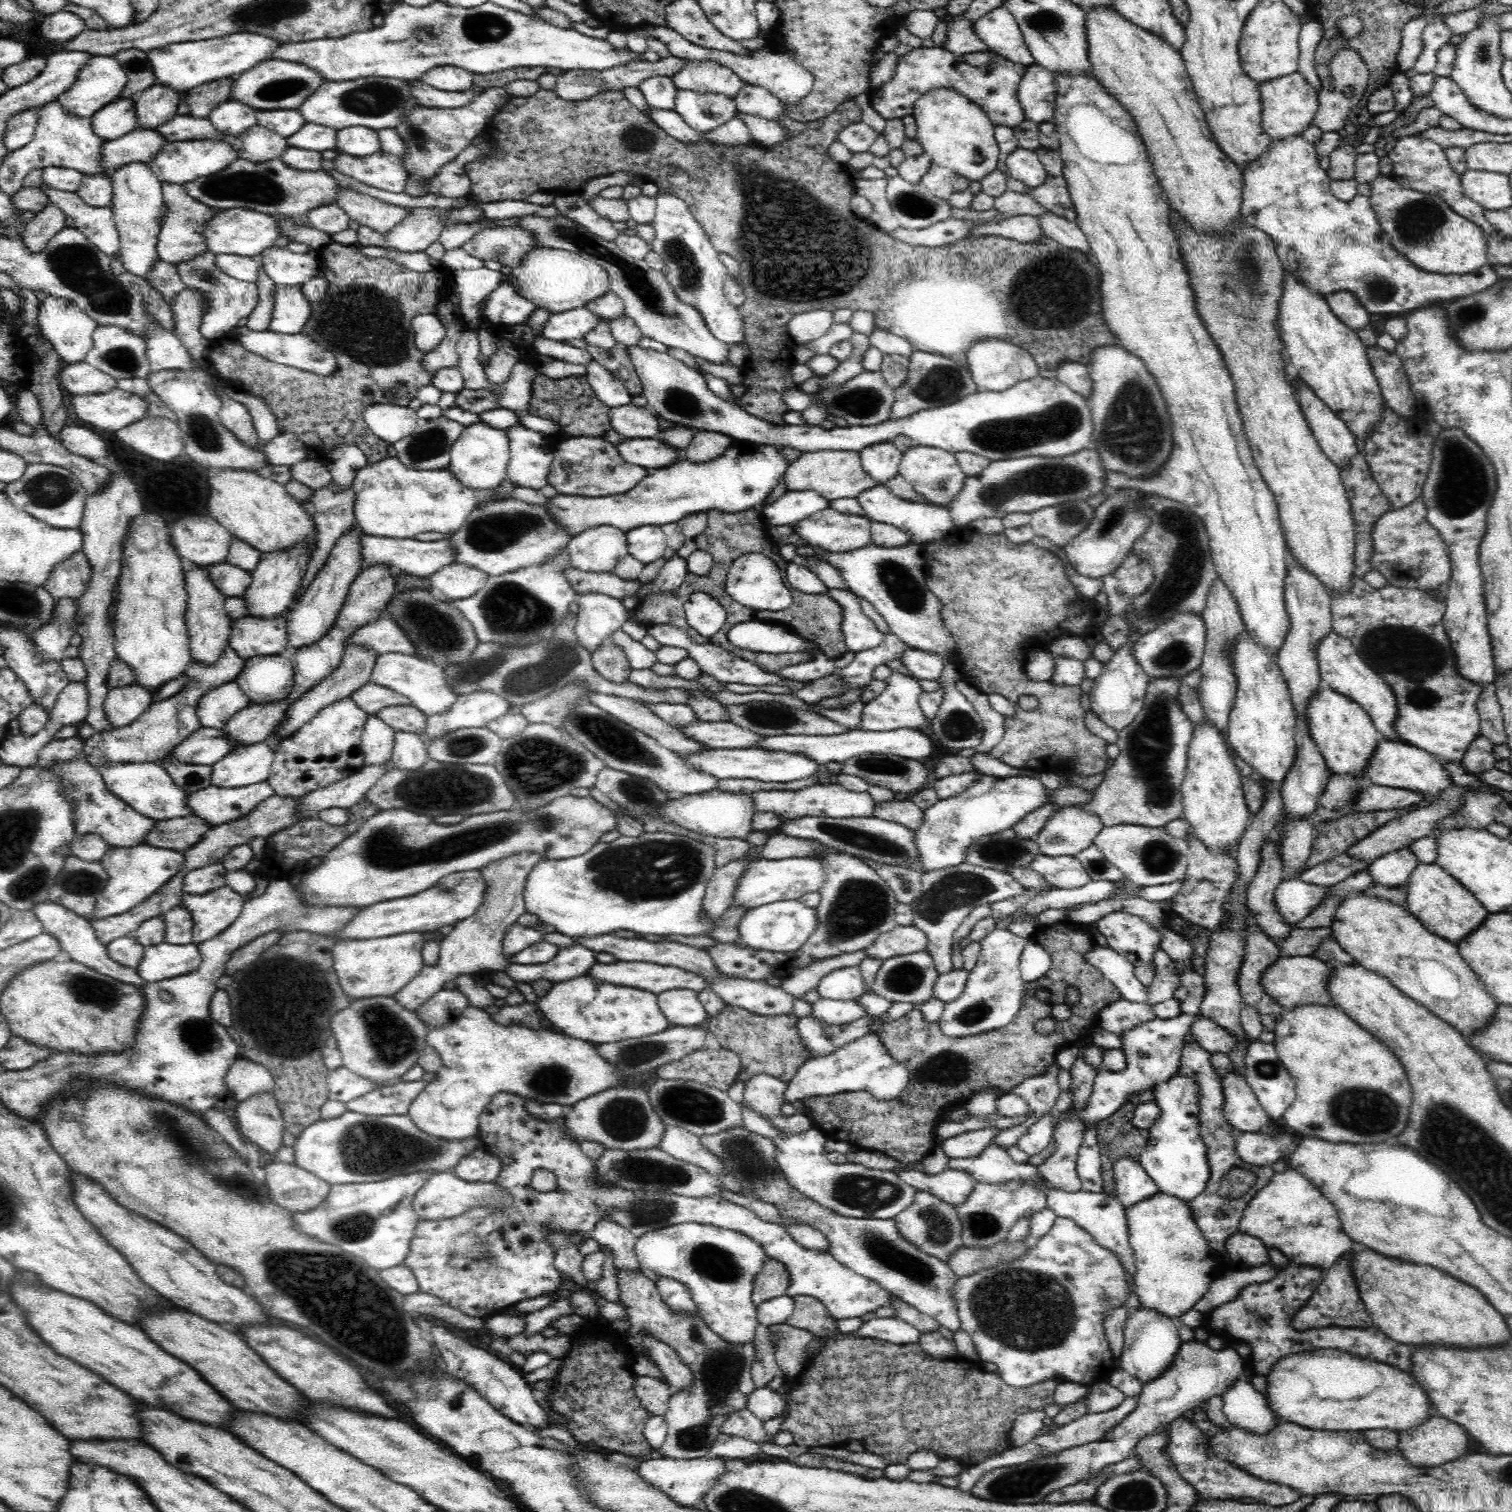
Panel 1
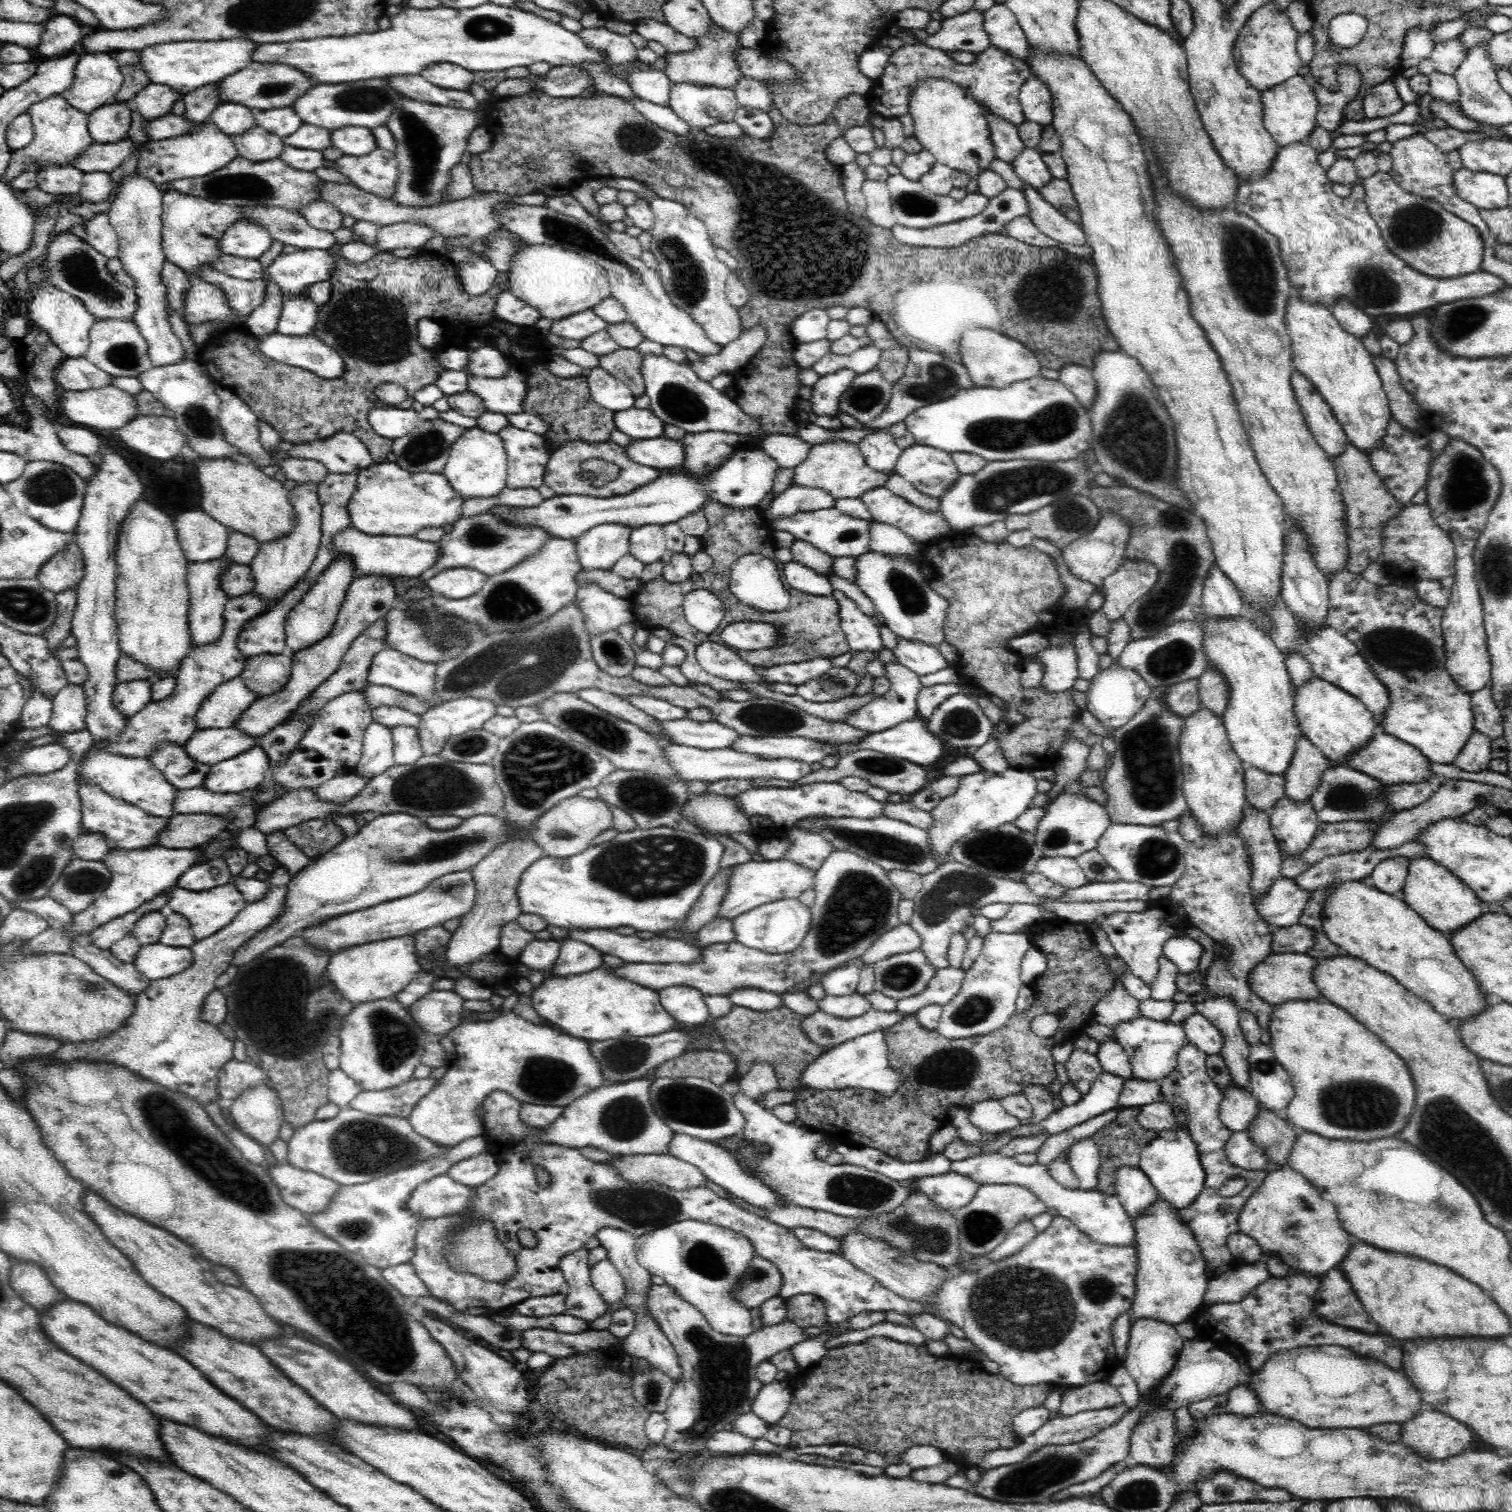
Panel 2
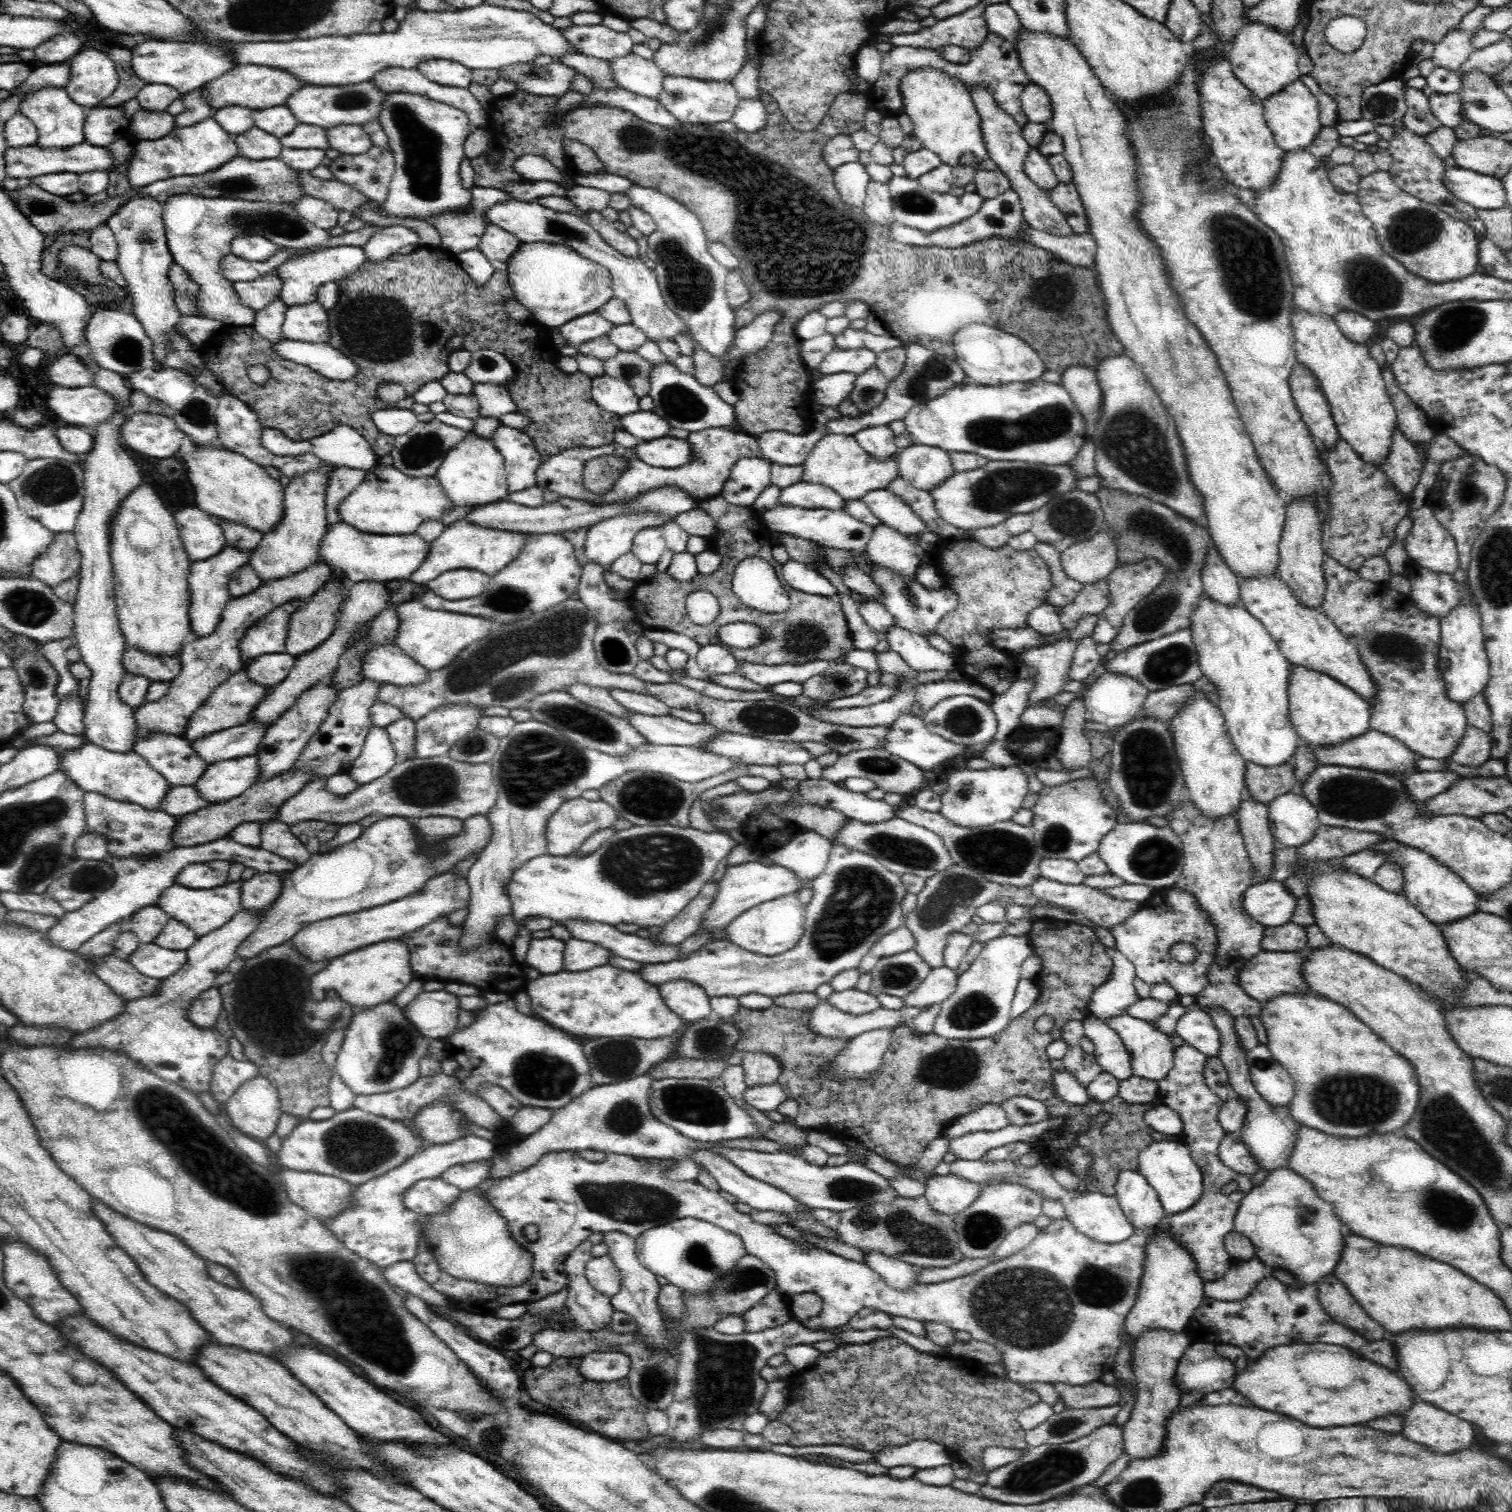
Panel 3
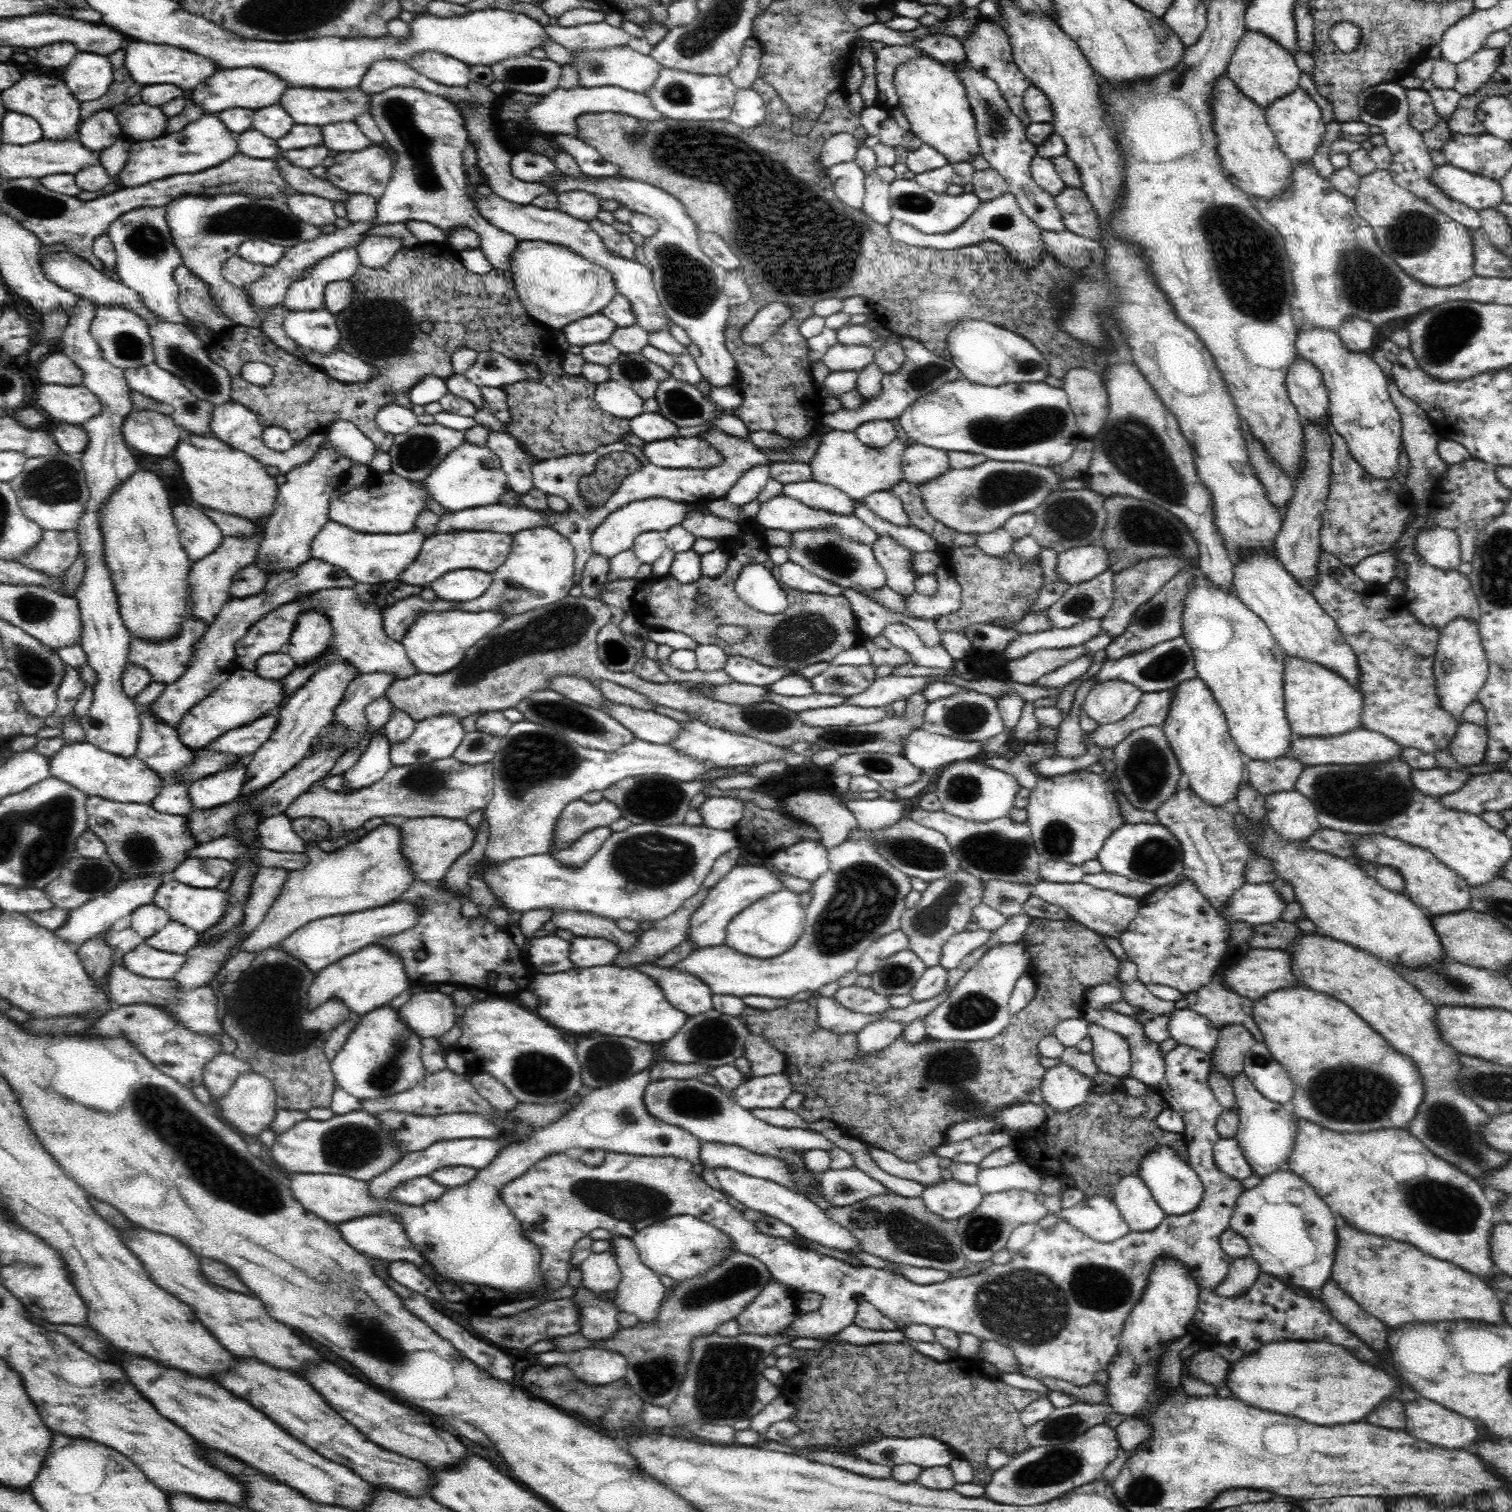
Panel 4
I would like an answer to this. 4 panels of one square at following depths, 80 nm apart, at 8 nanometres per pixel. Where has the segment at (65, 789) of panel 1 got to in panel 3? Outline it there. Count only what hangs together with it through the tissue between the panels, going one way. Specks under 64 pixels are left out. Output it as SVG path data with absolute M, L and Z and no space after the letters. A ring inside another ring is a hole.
M84 791L83 803L86 816L85 831L104 838L110 855L120 858L150 857L175 848L171 835L176 827L177 818L167 812L112 800L99 792Z

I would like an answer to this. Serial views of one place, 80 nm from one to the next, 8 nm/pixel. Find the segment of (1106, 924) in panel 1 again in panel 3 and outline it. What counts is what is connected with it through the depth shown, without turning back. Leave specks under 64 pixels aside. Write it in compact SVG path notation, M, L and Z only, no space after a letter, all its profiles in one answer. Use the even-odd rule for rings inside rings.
M1175 890L1159 891L1155 896L1152 896L1150 900L1141 904L1140 910L1137 910L1126 918L1124 922L1116 924L1116 926L1110 926L1109 931L1114 937L1114 947L1116 951L1122 953L1122 955L1134 966L1136 971L1136 977L1143 980L1146 984L1158 984L1158 982L1167 982L1171 984L1180 997L1189 994L1190 997L1196 996L1201 993L1208 984L1208 977L1206 972L1212 965L1215 958L1215 951L1218 946L1218 939L1216 939L1216 931L1214 927L1210 925L1210 921L1206 921L1204 917L1204 911L1198 909L1198 903L1188 892L1175 892ZM1176 942L1180 944L1191 944L1196 951L1198 951L1198 958L1194 960L1194 964L1190 966L1181 966L1176 960L1173 960L1169 956L1169 949L1172 945L1176 945Z

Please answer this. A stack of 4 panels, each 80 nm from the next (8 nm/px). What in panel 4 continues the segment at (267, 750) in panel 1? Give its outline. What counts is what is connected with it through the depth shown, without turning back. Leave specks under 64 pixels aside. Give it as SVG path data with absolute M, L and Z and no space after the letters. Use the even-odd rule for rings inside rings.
M247 759L208 776L200 776L189 785L189 795L196 809L214 808L232 802L242 794L247 779Z

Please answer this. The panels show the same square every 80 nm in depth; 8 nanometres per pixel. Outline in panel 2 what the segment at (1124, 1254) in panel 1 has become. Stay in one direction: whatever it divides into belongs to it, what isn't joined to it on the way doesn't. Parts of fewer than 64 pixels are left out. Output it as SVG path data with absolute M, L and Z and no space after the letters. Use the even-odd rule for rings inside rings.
M999 1151L990 1153L981 1152L978 1156L972 1158L966 1158L966 1160L956 1160L951 1162L951 1170L971 1178L978 1184L1016 1184L1018 1186L1025 1186L1035 1194L1042 1202L1045 1202L1048 1210L1056 1211L1056 1216L1061 1216L1070 1219L1084 1234L1091 1236L1091 1239L1100 1244L1105 1244L1109 1247L1125 1247L1134 1241L1134 1227L1132 1226L1132 1219L1128 1216L1128 1213L1121 1205L1120 1199L1114 1194L1109 1195L1094 1190L1068 1190L1060 1184L1056 1183L1050 1175L1048 1175L1048 1169L1042 1164L1020 1164L1014 1159L1008 1156L1004 1156Z

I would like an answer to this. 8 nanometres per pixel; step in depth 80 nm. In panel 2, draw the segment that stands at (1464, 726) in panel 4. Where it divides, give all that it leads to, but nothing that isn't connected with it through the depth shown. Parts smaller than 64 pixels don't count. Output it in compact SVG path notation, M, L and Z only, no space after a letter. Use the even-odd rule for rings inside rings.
M1474 731L1468 742L1461 748L1454 765L1466 772L1488 770L1492 764L1491 742L1488 736Z

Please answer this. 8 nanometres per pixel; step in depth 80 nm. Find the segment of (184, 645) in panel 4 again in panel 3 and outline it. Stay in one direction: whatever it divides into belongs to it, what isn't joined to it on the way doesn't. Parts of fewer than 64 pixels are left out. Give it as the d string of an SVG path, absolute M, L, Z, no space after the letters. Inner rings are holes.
M125 647L120 663L124 675L140 675L154 682L170 682L180 672L180 656L158 659L130 647Z

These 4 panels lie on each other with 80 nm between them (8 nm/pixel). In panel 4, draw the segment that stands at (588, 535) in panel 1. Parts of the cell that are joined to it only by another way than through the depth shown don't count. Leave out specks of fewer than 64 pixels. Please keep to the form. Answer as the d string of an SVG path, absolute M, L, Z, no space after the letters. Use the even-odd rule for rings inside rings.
M651 498L641 501L634 501L622 508L613 510L602 521L590 536L590 547L592 554L602 555L604 559L610 560L614 555L630 550L633 547L633 542L636 536L642 532L665 532L674 526L680 524L682 518L690 511L702 511L708 513L706 507L701 505L678 503L665 498Z

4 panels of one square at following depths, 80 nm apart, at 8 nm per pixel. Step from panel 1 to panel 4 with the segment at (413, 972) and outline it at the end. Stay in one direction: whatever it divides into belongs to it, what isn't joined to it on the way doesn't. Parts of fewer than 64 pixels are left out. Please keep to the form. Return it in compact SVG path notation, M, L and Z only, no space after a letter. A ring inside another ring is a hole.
M376 943L361 948L356 953L317 972L318 974L316 974L314 982L310 984L308 991L310 1006L320 1006L326 1000L339 998L354 1012L353 1017L388 1005L393 998L404 992L412 983L400 956L392 953L390 948L382 948Z

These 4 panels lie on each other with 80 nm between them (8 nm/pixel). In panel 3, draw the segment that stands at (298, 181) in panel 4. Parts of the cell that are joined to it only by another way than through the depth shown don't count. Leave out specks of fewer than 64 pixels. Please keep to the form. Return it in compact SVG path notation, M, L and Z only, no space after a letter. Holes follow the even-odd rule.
M304 171L299 174L299 181L303 186L305 194L316 197L317 199L328 201L339 211L344 210L352 213L352 216L359 216L361 210L370 205L372 211L380 213L382 217L392 218L398 221L398 216L389 216L384 207L378 202L368 198L359 190L352 188L348 184L337 181L336 179L322 180Z

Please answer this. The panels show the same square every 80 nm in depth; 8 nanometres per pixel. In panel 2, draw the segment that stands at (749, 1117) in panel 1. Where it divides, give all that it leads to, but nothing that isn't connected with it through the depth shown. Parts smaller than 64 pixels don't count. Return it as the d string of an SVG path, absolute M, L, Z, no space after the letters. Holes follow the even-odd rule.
M741 1092L733 1098L744 1117L742 1133L745 1138L767 1144L770 1149L767 1157L751 1162L755 1166L753 1174L759 1181L780 1193L785 1200L790 1200L791 1204L836 1216L863 1219L895 1211L912 1194L901 1181L881 1172L846 1162L830 1164L816 1157L817 1148L826 1142L823 1133L811 1127L796 1127L792 1123L782 1122L769 1109L753 1102Z

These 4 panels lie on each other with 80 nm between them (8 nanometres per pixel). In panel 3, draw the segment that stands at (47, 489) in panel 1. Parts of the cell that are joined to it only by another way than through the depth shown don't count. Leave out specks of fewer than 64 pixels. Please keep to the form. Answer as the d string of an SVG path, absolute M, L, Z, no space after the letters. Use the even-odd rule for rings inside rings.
M49 458L29 460L22 475L7 486L13 491L19 509L25 515L41 522L50 532L70 532L74 530L83 507L83 475L82 469L70 461Z

